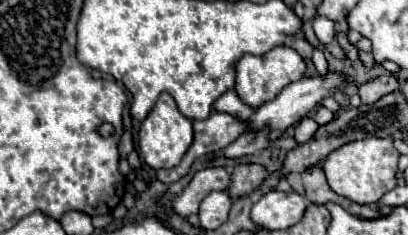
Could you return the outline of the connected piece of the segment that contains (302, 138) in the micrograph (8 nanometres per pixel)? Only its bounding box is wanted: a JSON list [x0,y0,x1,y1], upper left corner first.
[294,117,318,145]

